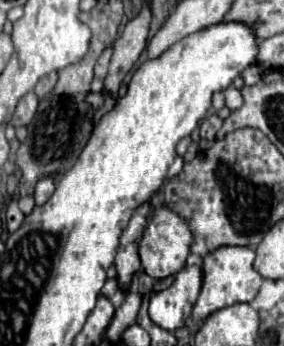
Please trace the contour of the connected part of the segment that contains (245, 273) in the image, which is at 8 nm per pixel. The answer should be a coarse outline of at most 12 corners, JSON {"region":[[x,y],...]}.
{"region":[[250,247],[204,257],[192,321],[250,303],[262,277]]}

